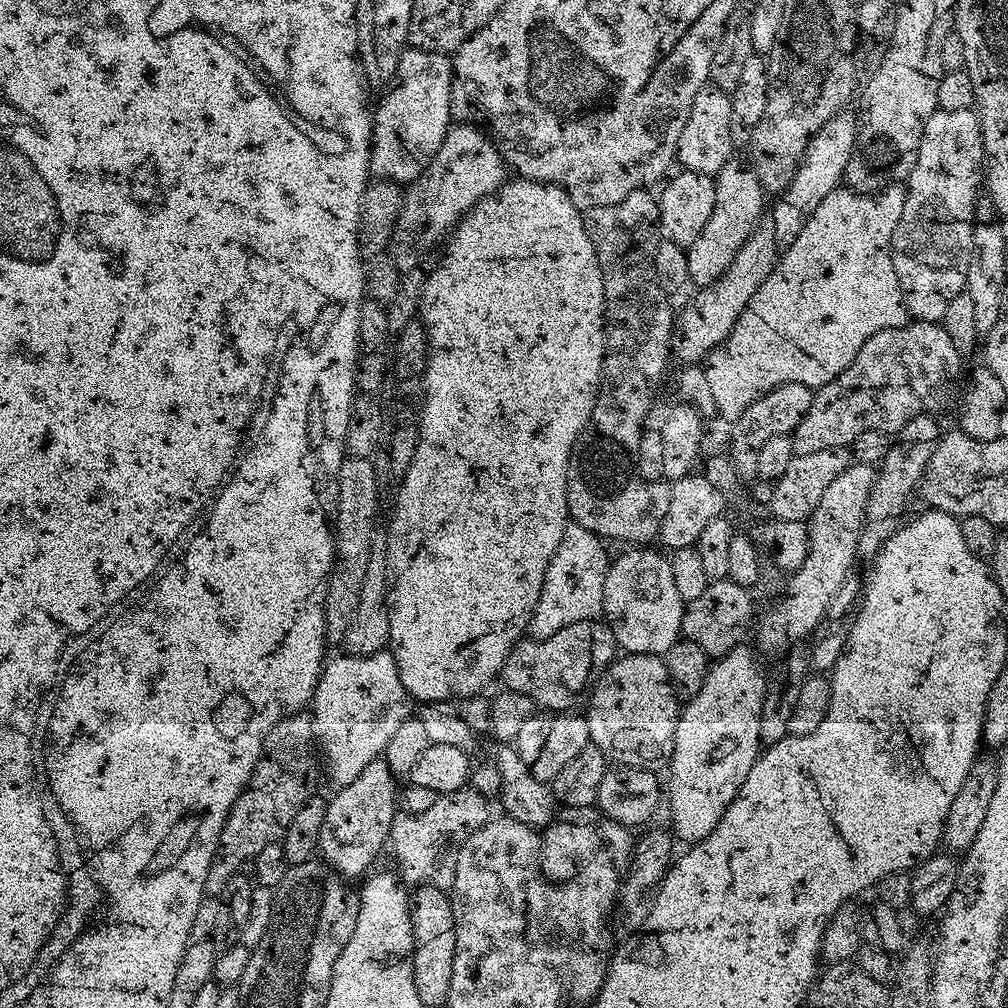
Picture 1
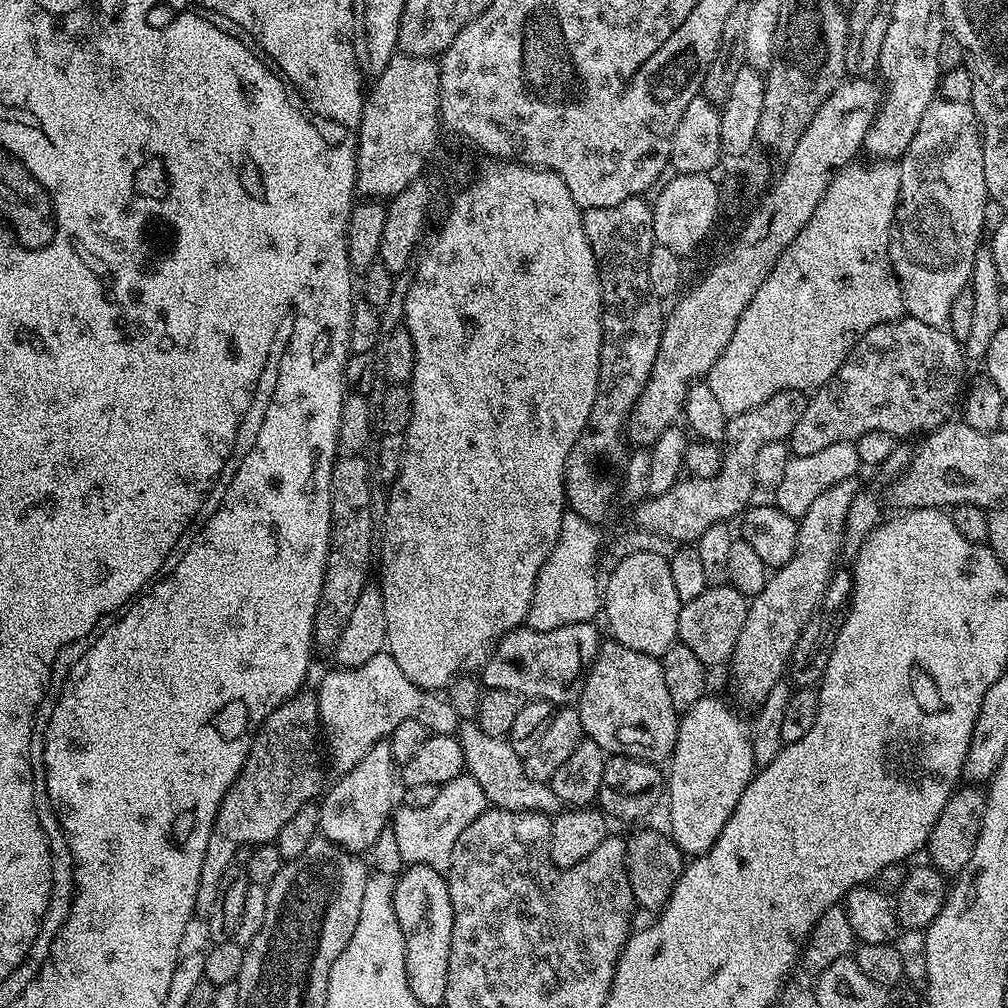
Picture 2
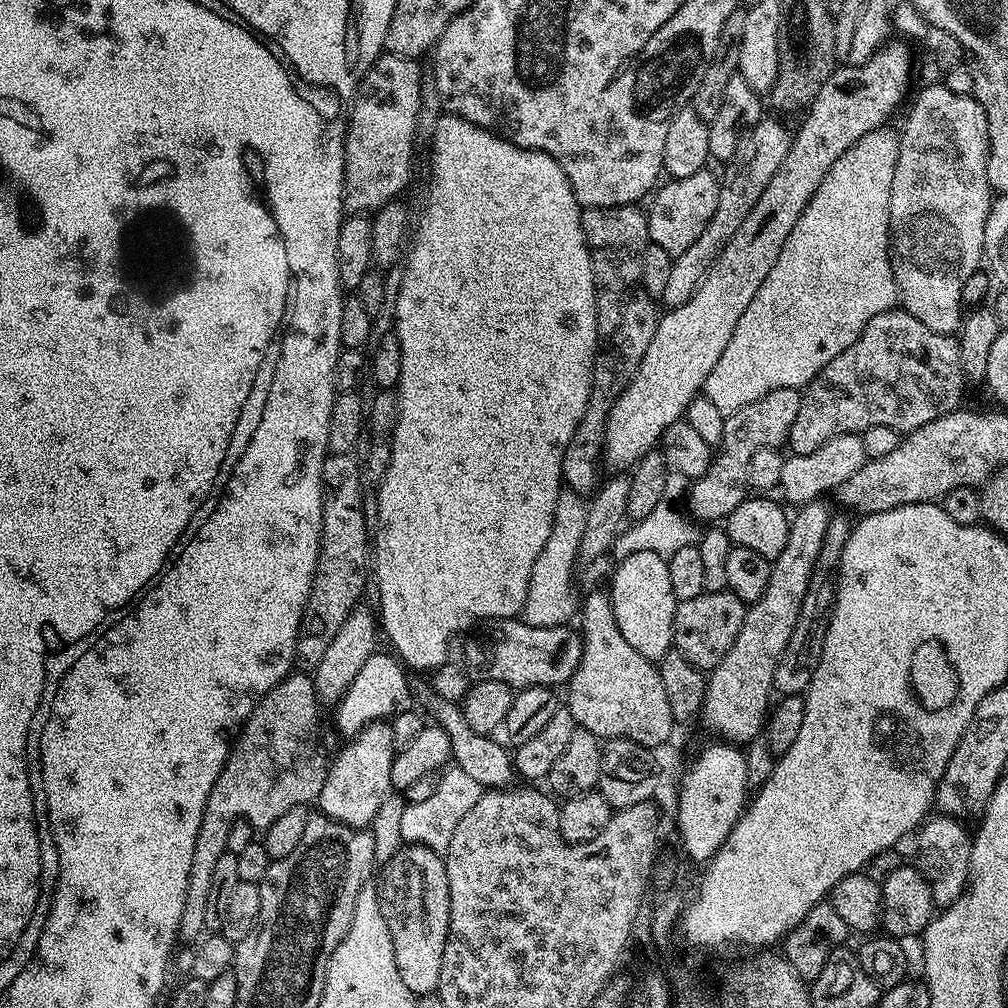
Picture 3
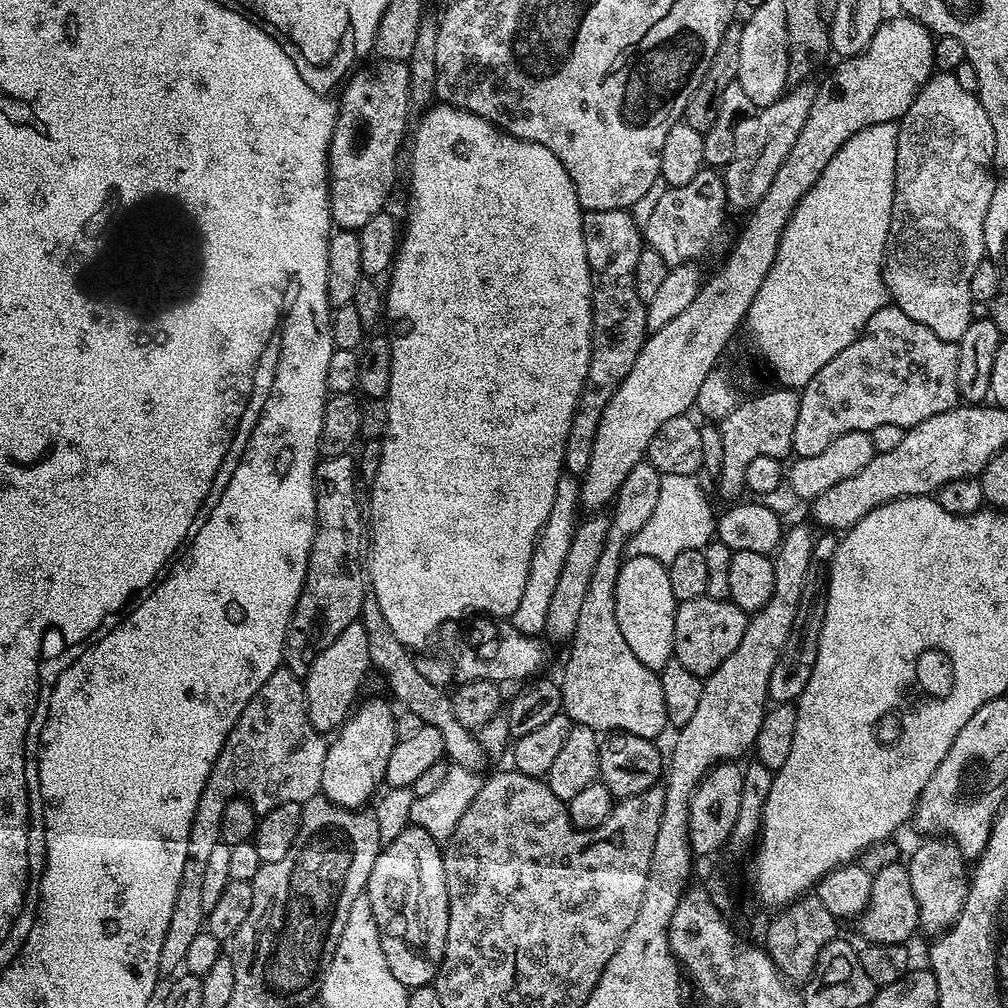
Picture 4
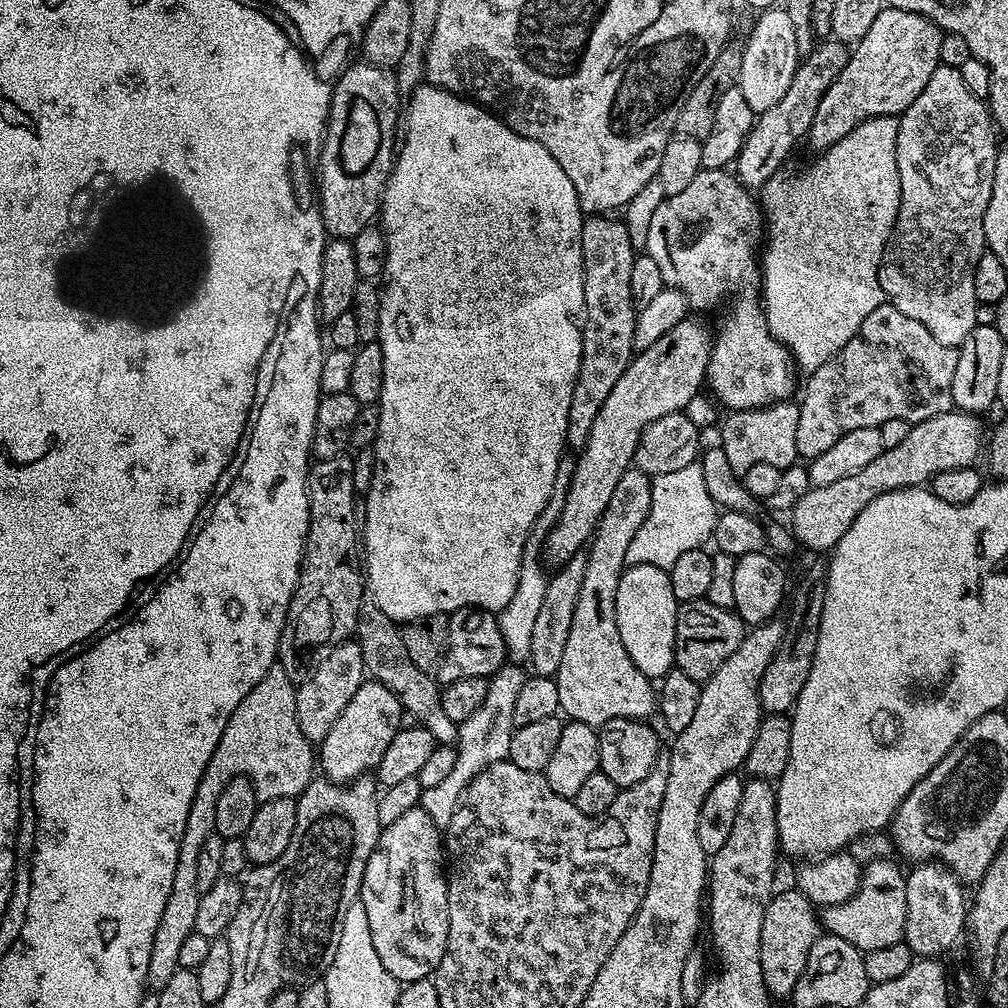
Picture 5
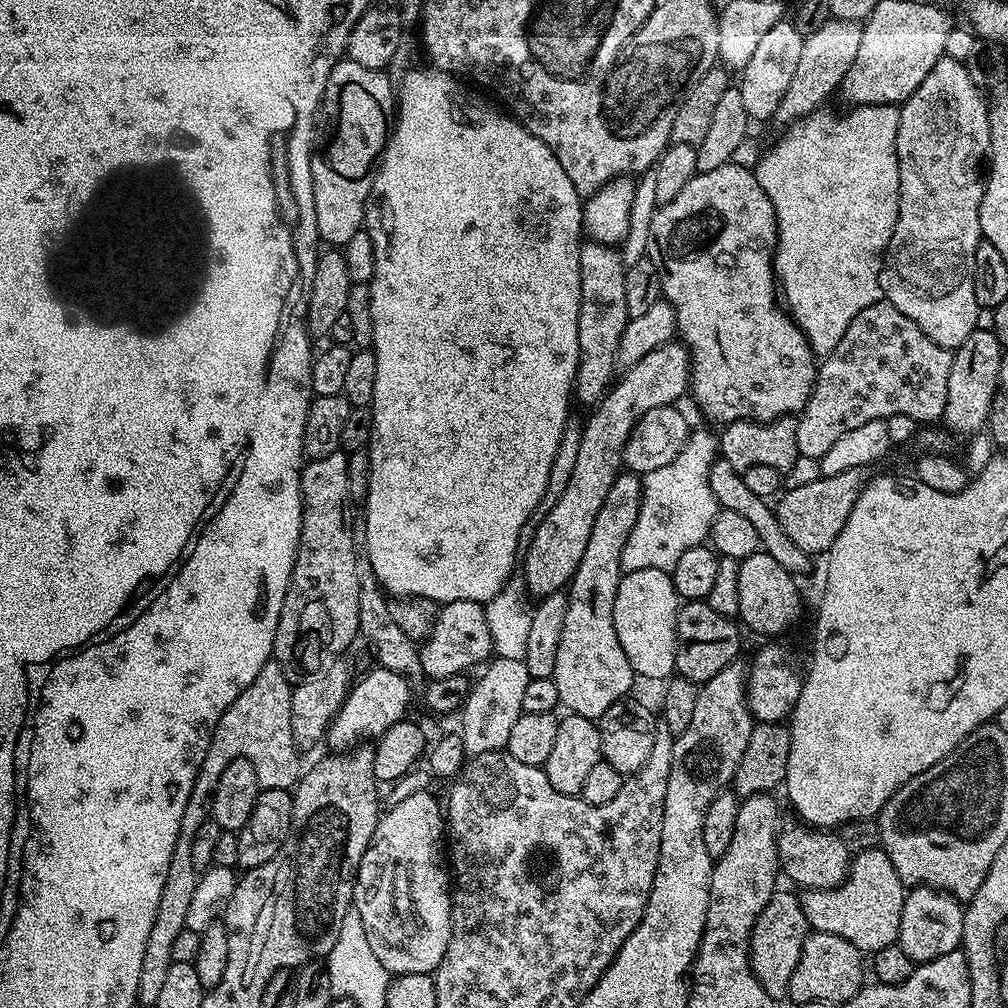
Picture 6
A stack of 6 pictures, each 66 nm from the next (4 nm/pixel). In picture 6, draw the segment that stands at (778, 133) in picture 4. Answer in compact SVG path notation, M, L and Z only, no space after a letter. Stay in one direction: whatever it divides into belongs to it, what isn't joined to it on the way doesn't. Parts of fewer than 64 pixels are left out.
M828 20L814 34L804 37L802 58L798 58L798 66L790 81L786 94L782 94L782 102L778 104L774 120L780 126L787 126L796 120L809 116L811 112L821 111L832 95L837 95L841 82L846 78L846 70L854 63L858 54L858 46L862 46L862 24L858 20Z

